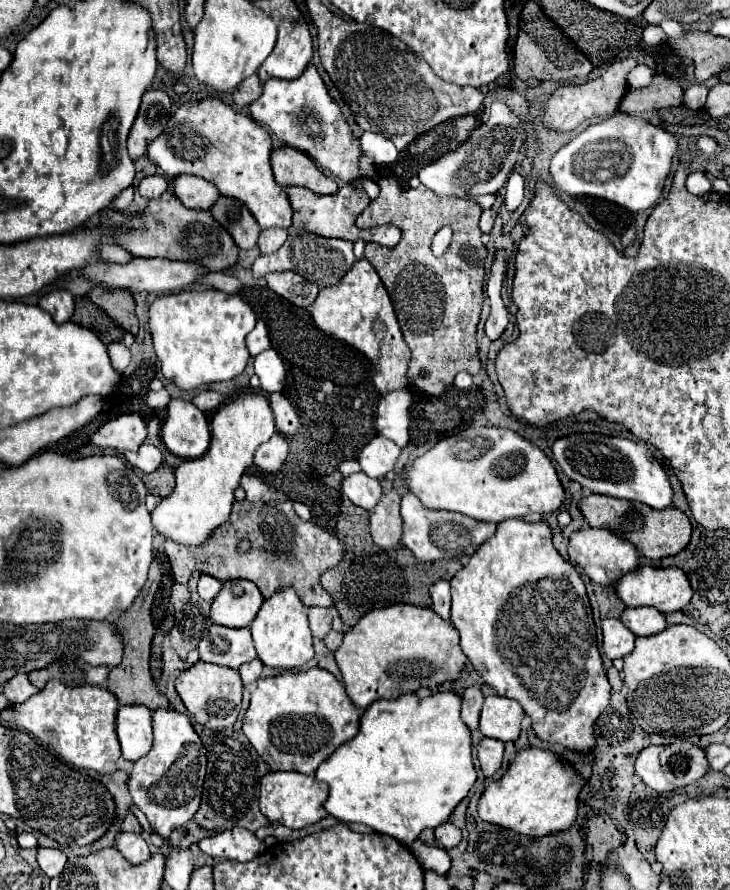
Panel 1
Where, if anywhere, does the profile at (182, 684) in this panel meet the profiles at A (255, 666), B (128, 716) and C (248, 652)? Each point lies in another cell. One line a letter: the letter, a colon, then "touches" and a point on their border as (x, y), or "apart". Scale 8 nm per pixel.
A: touches (240, 678)
B: apart
C: touches (218, 664)

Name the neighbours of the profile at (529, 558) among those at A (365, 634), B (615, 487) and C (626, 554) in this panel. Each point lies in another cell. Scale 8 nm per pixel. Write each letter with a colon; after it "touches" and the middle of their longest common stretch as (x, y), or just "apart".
A: touches (458, 641)
B: apart
C: touches (573, 564)

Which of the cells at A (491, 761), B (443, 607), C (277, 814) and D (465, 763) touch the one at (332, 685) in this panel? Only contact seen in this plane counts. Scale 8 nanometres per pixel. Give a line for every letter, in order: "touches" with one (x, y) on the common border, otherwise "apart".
A: apart
B: apart
C: touches (291, 771)
D: touches (341, 745)

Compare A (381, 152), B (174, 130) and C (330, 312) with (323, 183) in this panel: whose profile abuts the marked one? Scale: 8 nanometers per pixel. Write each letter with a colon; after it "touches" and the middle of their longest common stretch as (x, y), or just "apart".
A: apart
B: touches (272, 170)
C: apart

